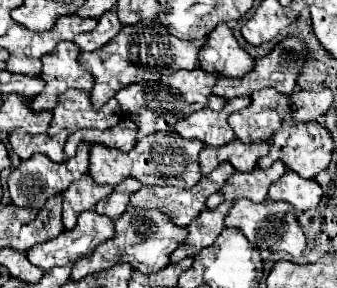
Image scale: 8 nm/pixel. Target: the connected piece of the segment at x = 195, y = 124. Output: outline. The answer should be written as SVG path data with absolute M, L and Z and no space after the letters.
M240 96L240 98L228 100L226 108L220 112L202 108L186 116L182 122L178 122L174 130L184 138L198 138L206 146L224 146L234 138L234 130L228 126L228 116L236 110L246 108L248 104L250 104L250 98Z

